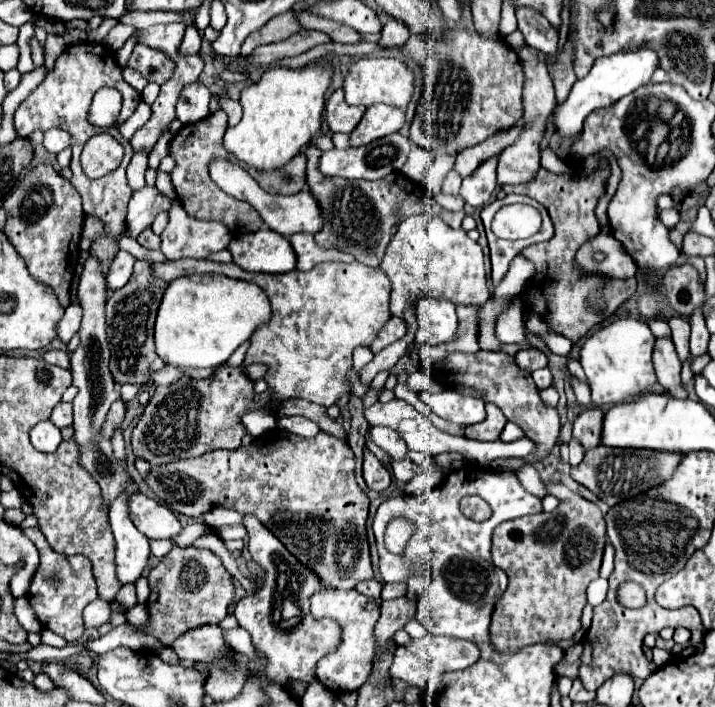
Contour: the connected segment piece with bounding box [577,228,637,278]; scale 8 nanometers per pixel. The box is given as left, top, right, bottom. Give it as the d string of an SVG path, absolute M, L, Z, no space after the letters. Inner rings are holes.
M603 228L593 240L589 240L577 254L577 264L583 272L597 272L613 278L631 278L637 272L637 264L625 252L625 246L607 230ZM595 252L603 252L605 260L595 262L591 256Z

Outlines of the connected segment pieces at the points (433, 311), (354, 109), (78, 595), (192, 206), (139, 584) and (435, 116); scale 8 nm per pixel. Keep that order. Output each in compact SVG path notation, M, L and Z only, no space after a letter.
M423 298L417 304L417 318L419 318L419 330L415 342L419 346L425 344L449 344L457 336L457 314L455 304L449 304L449 300L435 300L435 298Z
M337 88L327 100L327 124L331 132L353 132L355 124L363 118L367 108L345 104L343 90Z
M27 528L27 530L23 530L23 534L37 546L37 550L41 554L39 570L33 576L33 582L29 588L29 602L37 614L39 622L43 624L43 628L53 630L55 634L63 636L67 642L77 642L85 630L81 612L91 600L97 598L97 584L93 578L93 566L89 564L87 556L77 554L75 556L75 570L73 570L67 556L51 550L51 546L47 544L47 540L39 528Z
M217 110L215 114L209 114L205 120L197 122L197 124L183 126L175 134L175 138L171 142L171 150L169 150L169 154L177 162L175 170L171 172L171 178L173 178L177 198L179 198L179 202L183 204L183 208L189 216L193 216L197 220L223 222L233 236L243 236L243 234L257 232L263 226L261 216L257 214L257 210L249 202L235 200L233 196L229 196L221 188L217 188L217 184L213 184L213 180L209 176L211 160L231 158L231 154L221 144L225 128L227 128L227 114L223 110Z
M141 576L136 581L136 593L137 593L138 603L141 604L147 603L147 600L149 599L149 595L151 593L151 589L146 577Z
M465 4L461 6L463 6L465 28L463 30L457 30L455 26L451 28L449 32L451 46L443 42L433 42L431 38L419 38L419 36L411 36L403 46L403 50L413 54L413 58L419 60L425 70L425 92L411 124L411 140L431 152L433 150L461 152L465 148L479 144L481 140L489 138L491 134L503 128L511 128L523 116L525 74L519 62L519 56L513 52L511 46L501 44L499 40L487 40L479 36L473 28L469 8Z

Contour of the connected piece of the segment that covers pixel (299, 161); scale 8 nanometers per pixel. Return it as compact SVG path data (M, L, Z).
M301 152L299 156L295 156L295 160L291 160L291 164L273 172L261 172L261 170L247 168L247 166L245 170L269 194L297 194L305 186L305 160L307 158Z

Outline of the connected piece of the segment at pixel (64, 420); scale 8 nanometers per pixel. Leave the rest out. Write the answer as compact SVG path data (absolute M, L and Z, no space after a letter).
M59 402L59 404L53 408L51 422L53 422L57 428L71 426L71 424L73 424L73 406L71 406L71 404L65 404L65 402Z

